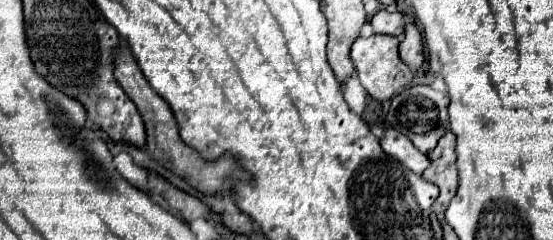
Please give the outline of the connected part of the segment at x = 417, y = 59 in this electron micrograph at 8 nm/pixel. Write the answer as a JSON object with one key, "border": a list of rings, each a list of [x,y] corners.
{"border":[[[407,23],[407,25],[405,25],[403,41],[399,43],[399,57],[401,57],[403,63],[407,63],[413,71],[417,71],[417,69],[421,67],[421,63],[425,61],[421,31],[415,27],[415,23]]]}

